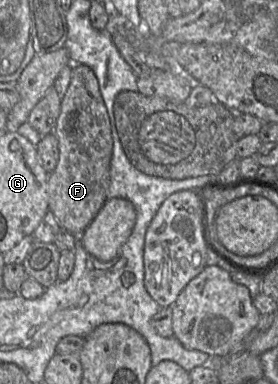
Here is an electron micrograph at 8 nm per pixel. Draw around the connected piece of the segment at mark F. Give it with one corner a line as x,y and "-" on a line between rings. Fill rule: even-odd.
73,64
71,81
62,98
61,112
54,134
58,139
59,159
56,168
48,177
48,209
55,215
60,228
78,237
87,229
108,199
110,163
113,153
113,138
107,108
100,92
98,79
87,65

